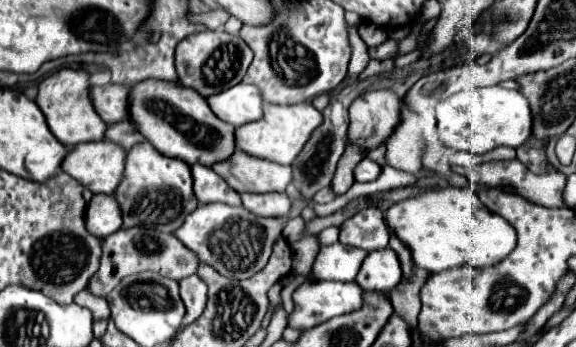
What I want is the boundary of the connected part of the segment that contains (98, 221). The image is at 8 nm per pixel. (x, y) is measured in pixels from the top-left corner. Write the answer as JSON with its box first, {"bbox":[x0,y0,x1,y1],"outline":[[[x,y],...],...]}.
{"bbox":[85,195,123,239],"outline":[[[93,195],[85,213],[85,225],[91,235],[99,235],[105,239],[107,235],[119,231],[123,227],[123,213],[113,195]]]}

